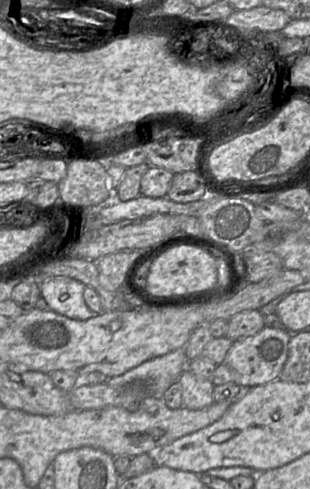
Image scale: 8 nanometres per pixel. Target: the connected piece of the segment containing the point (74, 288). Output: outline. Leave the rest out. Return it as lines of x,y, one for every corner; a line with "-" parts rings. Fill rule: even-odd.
69,277
50,278
40,283
40,294
51,311
73,320
88,320
97,314
86,305
83,297
85,285

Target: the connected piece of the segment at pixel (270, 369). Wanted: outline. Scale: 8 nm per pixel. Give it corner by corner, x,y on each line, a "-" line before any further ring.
265,326
254,335
233,341
224,363
232,372
234,383
243,389
251,389
279,379
288,357
289,341
290,336
286,331
269,326

